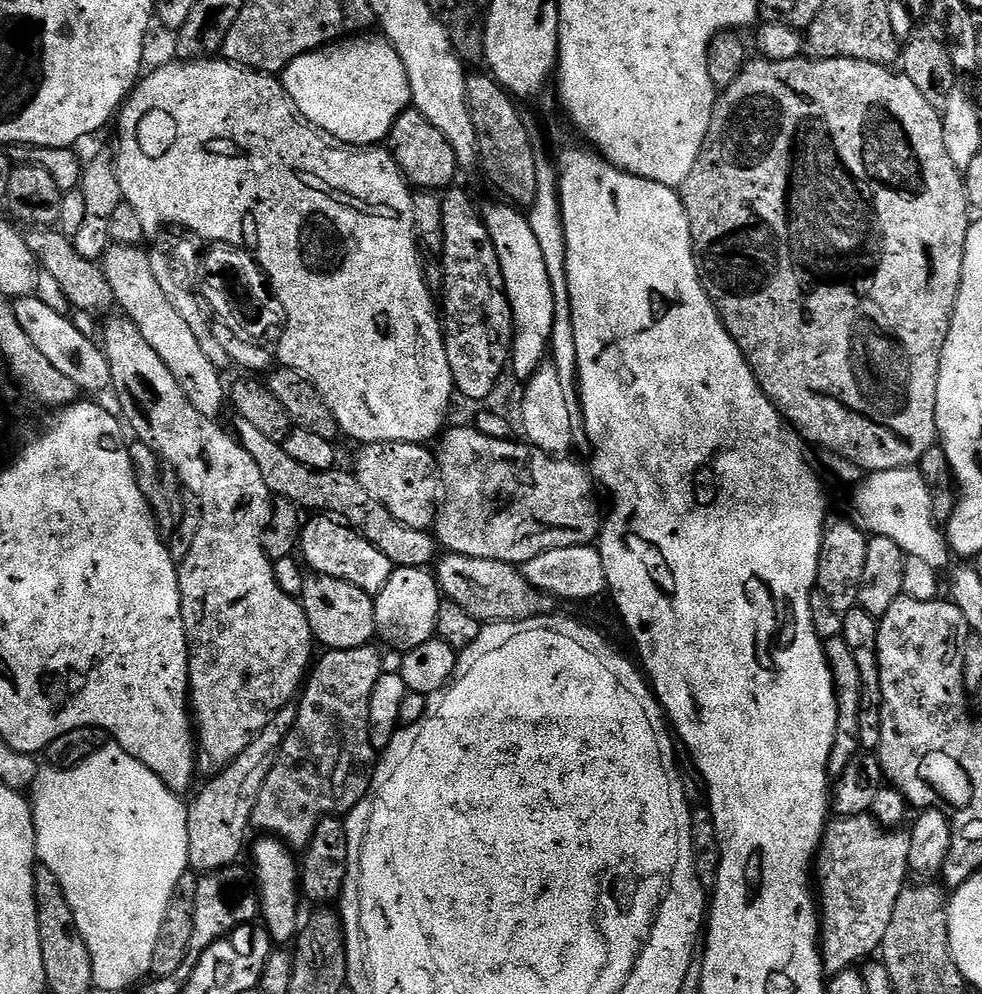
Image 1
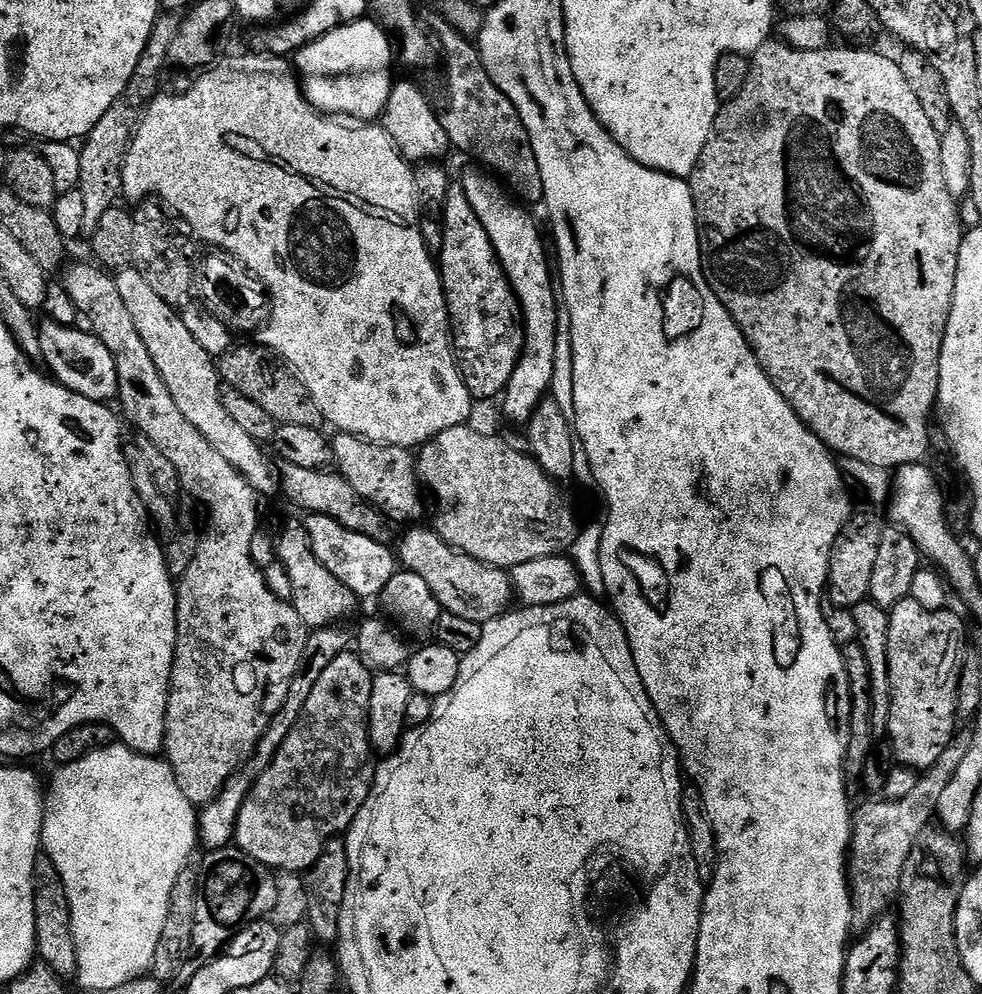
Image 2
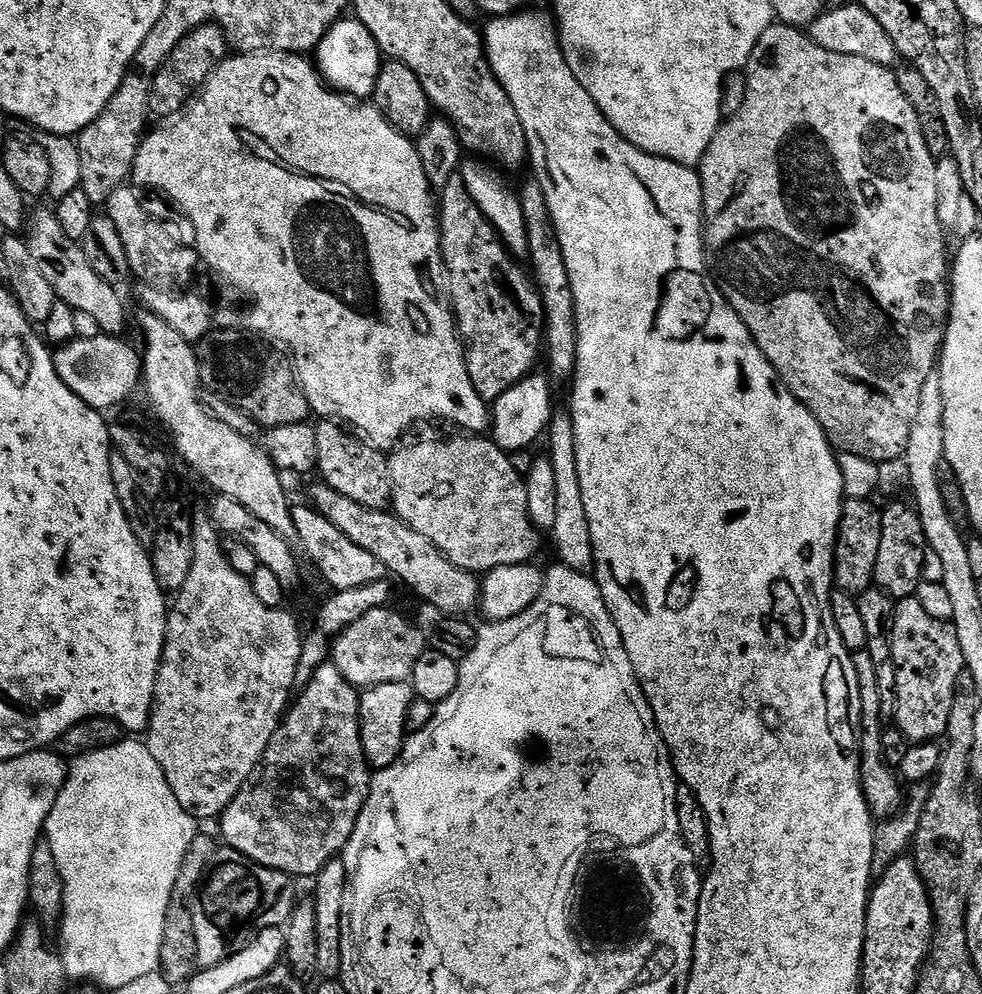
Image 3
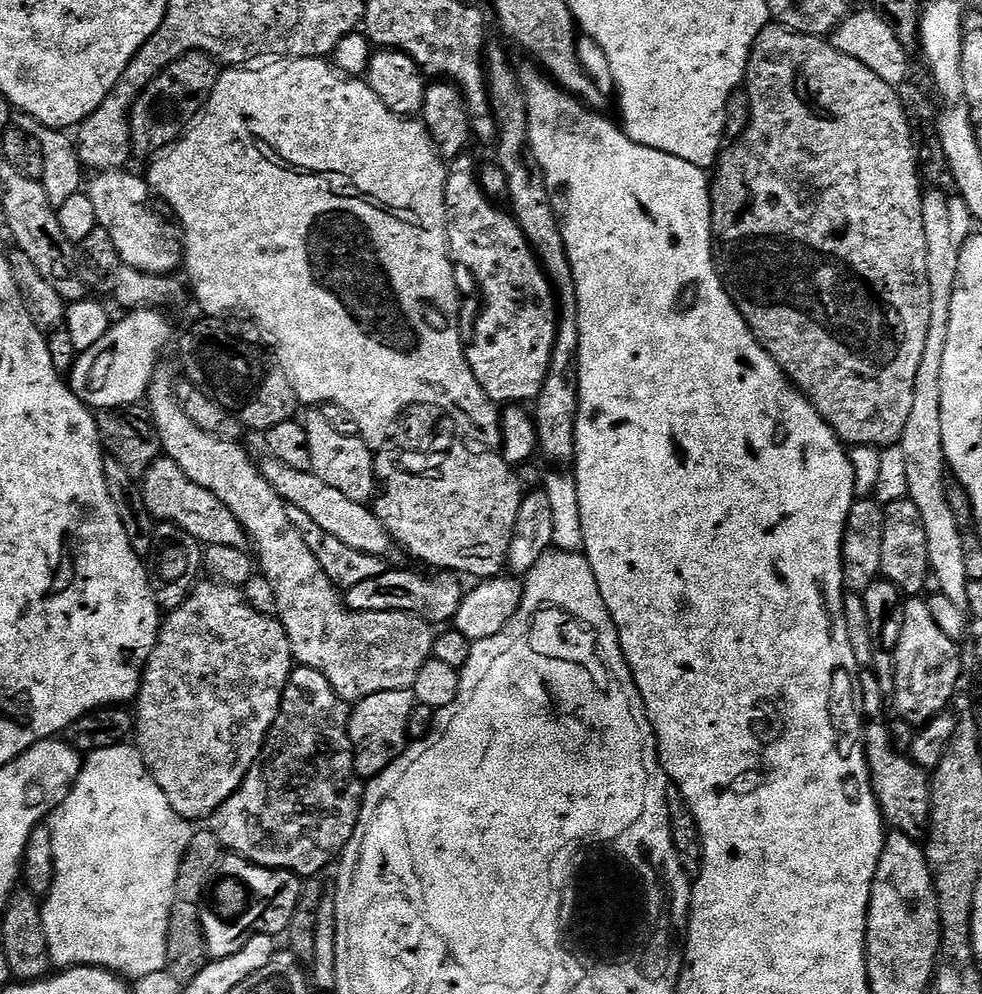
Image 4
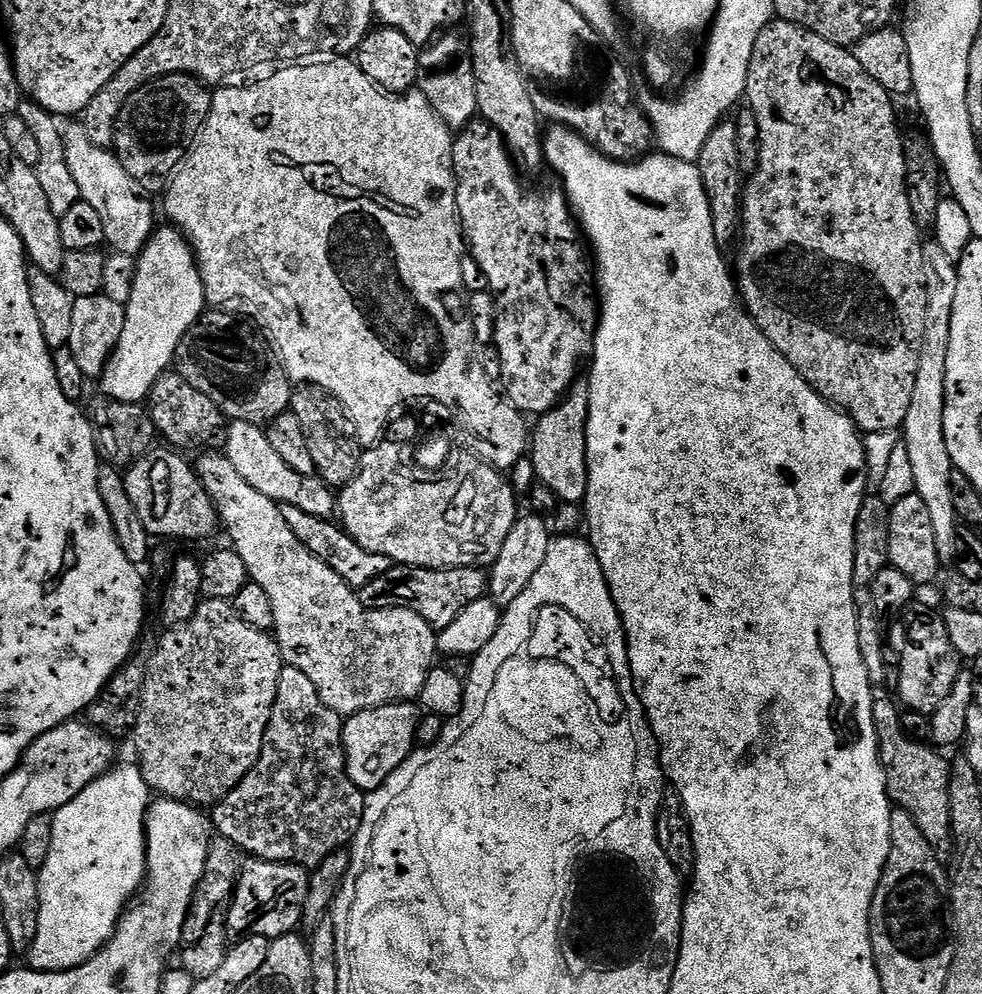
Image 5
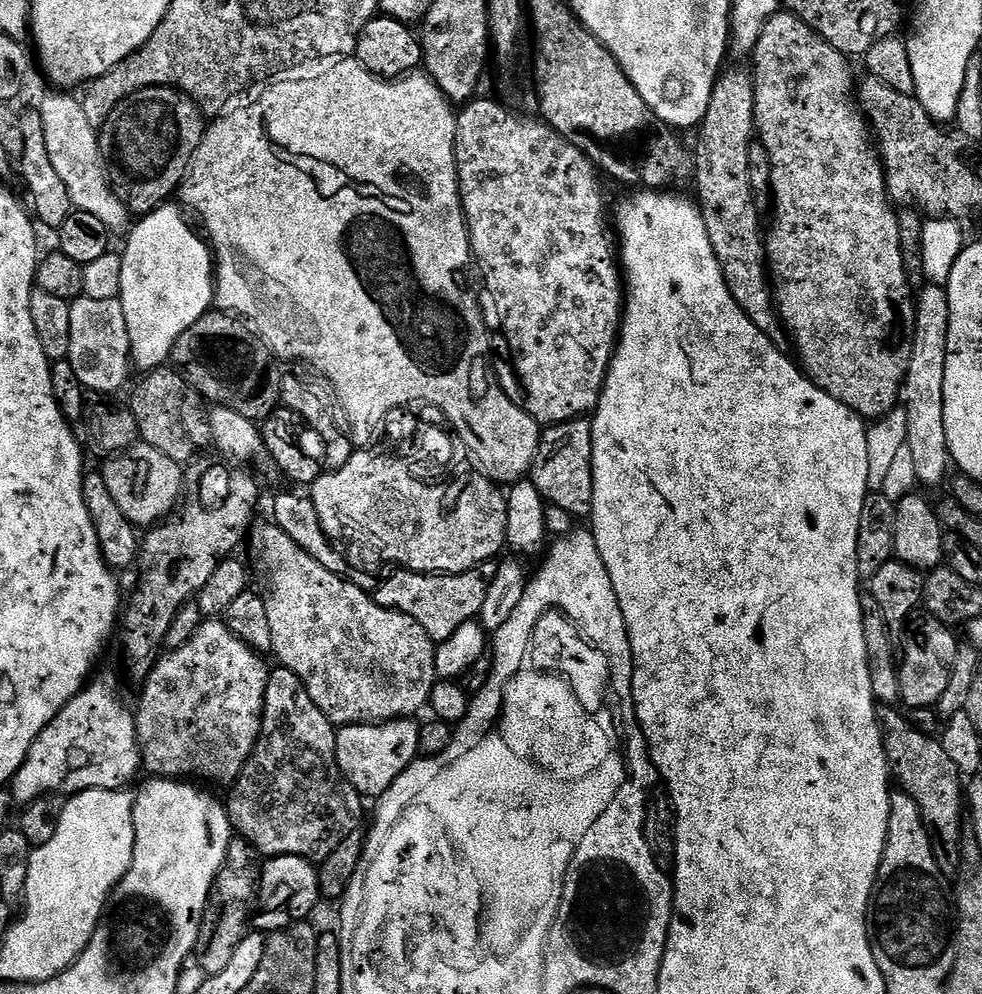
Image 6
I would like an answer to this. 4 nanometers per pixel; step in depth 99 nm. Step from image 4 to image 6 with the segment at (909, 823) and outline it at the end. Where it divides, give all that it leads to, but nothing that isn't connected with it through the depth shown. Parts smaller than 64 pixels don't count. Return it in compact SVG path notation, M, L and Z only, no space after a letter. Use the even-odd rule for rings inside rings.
M892 706L879 709L880 727L884 734L884 753L888 759L888 770L893 781L898 783L899 791L904 792L914 802L918 802L918 810L924 819L924 825L929 830L934 845L934 858L942 870L942 874L949 880L955 881L962 854L960 841L960 815L966 812L966 788L962 781L962 774L950 757L946 755L943 743L936 736L927 736L908 721L907 715Z

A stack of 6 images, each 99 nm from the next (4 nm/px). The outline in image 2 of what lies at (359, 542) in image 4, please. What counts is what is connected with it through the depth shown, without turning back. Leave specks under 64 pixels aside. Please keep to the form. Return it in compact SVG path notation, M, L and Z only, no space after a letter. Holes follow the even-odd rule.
M431 527L410 529L400 540L398 560L403 571L413 572L430 586L430 594L434 594L443 611L458 614L458 618L483 626L513 607L512 579L505 569L483 564L456 551Z

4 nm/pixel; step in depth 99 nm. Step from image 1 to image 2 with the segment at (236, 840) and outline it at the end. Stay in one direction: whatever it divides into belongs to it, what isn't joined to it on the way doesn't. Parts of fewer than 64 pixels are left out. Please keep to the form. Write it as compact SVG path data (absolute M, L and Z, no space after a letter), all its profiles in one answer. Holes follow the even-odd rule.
M344 626L317 628L309 631L306 650L302 650L302 662L298 662L294 682L290 682L290 694L286 694L286 702L282 702L282 710L278 710L278 714L274 714L266 734L262 734L255 752L252 753L252 759L228 779L226 786L218 794L218 798L211 800L209 804L205 804L199 809L198 840L203 847L205 844L205 849L226 848L235 841L238 814L242 810L242 802L246 802L246 798L250 794L252 785L270 766L270 762L274 758L274 754L278 754L282 742L286 742L286 734L290 734L290 730L294 730L294 726L306 706L306 698L310 698L310 693L314 691L318 678L322 678L322 670L326 670L326 666L330 666L330 662L334 662L334 658L349 651L349 648L350 636L348 640L348 632Z

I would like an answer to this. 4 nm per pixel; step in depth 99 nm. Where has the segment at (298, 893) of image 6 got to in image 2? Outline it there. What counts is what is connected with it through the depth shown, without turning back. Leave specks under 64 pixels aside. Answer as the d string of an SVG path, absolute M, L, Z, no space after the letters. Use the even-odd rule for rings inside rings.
M218 848L207 855L196 881L198 914L194 914L192 951L197 965L216 959L227 949L224 947L249 924L258 924L271 917L268 915L280 900L280 888L276 885L277 877L273 869L250 858L241 848Z

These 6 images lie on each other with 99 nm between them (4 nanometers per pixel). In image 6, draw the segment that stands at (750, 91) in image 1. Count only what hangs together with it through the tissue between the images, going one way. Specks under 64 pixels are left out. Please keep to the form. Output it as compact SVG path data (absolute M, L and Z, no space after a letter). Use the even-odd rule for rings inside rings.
M781 10L772 16L766 22L764 33L758 38L755 48L750 53L750 61L756 67L754 69L755 89L756 89L756 111L755 111L755 131L758 133L758 140L764 144L765 153L769 155L769 162L772 164L772 191L770 197L770 215L772 214L772 225L767 225L766 239L764 241L764 250L767 256L767 278L770 281L771 300L774 305L775 312L779 317L779 323L783 325L786 332L792 335L792 340L796 343L795 355L798 357L799 363L802 365L803 371L809 380L813 380L815 384L822 390L826 390L826 394L830 394L839 404L846 405L850 410L854 410L862 418L881 418L887 415L891 410L897 407L898 401L902 396L902 385L904 376L908 372L908 354L910 351L910 329L913 327L916 310L914 307L913 297L910 295L907 282L907 272L903 268L902 246L900 245L900 231L898 230L898 218L896 217L897 209L894 207L893 201L888 194L888 181L884 165L881 164L877 149L870 143L870 128L866 123L865 117L858 111L857 105L854 103L854 80L852 84L852 68L849 57L843 56L838 50L834 50L834 46L830 46L816 35L816 32L810 26L806 26L806 22L802 22L794 13Z

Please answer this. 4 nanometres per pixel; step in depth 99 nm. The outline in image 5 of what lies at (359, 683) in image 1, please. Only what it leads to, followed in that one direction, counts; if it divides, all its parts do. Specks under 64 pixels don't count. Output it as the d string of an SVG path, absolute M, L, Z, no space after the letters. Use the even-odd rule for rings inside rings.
M285 666L278 678L278 694L264 735L266 747L239 786L215 805L214 824L219 835L237 844L241 853L249 857L298 864L309 870L316 868L328 855L347 849L363 821L366 796L346 774L343 729L344 720L322 702L318 690L314 690L314 682L310 682L302 670Z

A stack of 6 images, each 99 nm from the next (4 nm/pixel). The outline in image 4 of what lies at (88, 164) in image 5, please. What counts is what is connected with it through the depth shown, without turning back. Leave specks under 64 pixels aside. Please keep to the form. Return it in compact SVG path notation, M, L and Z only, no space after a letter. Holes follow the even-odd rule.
M104 170L96 176L87 185L86 191L90 202L94 202L94 214L96 215L96 223L99 227L104 228L110 239L114 242L114 247L120 255L121 265L125 268L133 268L134 270L142 270L146 274L154 274L155 276L167 276L175 273L181 267L184 258L184 246L179 235L172 233L172 228L148 205L148 196L150 197L150 189L148 181L143 175L135 176L129 170Z

